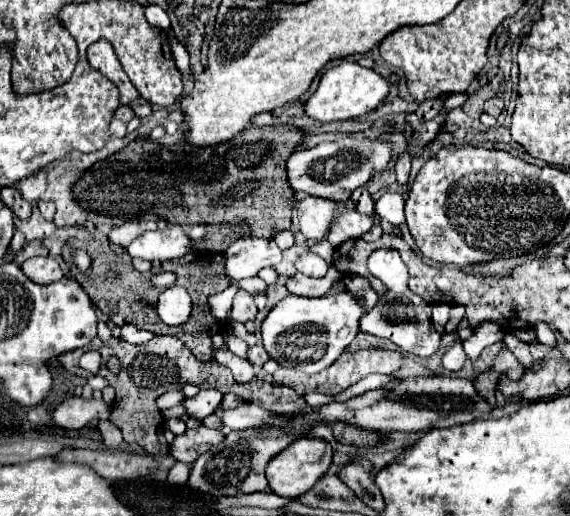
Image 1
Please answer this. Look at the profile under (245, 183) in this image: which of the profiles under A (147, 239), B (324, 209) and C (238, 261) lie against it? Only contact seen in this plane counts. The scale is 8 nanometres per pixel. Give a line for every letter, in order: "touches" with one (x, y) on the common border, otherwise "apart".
A: touches (177, 224)
B: touches (293, 210)
C: touches (261, 236)

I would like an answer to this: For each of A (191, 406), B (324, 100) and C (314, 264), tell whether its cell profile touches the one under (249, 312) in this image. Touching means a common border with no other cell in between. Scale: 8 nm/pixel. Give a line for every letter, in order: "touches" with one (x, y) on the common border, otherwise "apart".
A: apart
B: apart
C: apart

